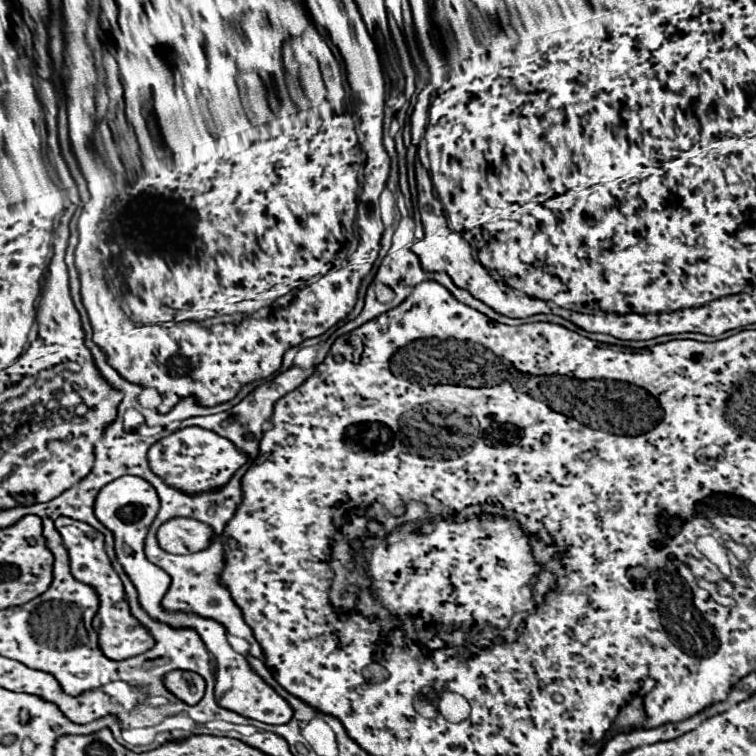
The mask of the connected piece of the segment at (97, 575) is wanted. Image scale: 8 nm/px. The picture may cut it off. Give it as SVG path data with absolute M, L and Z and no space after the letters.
M65 516L55 520L55 528L67 546L73 578L77 582L91 586L99 594L99 610L95 614L93 628L99 634L99 648L103 650L103 654L107 654L107 658L119 662L123 658L133 658L133 656L147 652L155 642L153 642L151 634L129 612L121 578L113 570L113 566L105 554L105 548L103 548L103 534L99 534L95 528L91 528L85 522L77 522L77 520L71 520Z

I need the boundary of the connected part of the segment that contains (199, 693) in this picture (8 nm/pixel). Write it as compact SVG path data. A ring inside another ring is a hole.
M173 670L173 672L167 672L163 676L163 682L165 682L165 688L175 696L179 698L181 702L193 706L197 704L201 698L203 698L203 692L205 692L205 682L199 674L195 672L185 672L185 670Z

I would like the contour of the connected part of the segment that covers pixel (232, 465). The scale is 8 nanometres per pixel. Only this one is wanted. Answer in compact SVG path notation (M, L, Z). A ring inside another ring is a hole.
M189 426L155 442L149 448L147 460L151 470L169 486L189 494L197 494L225 486L235 470L247 462L247 456L241 454L227 438L199 426Z

